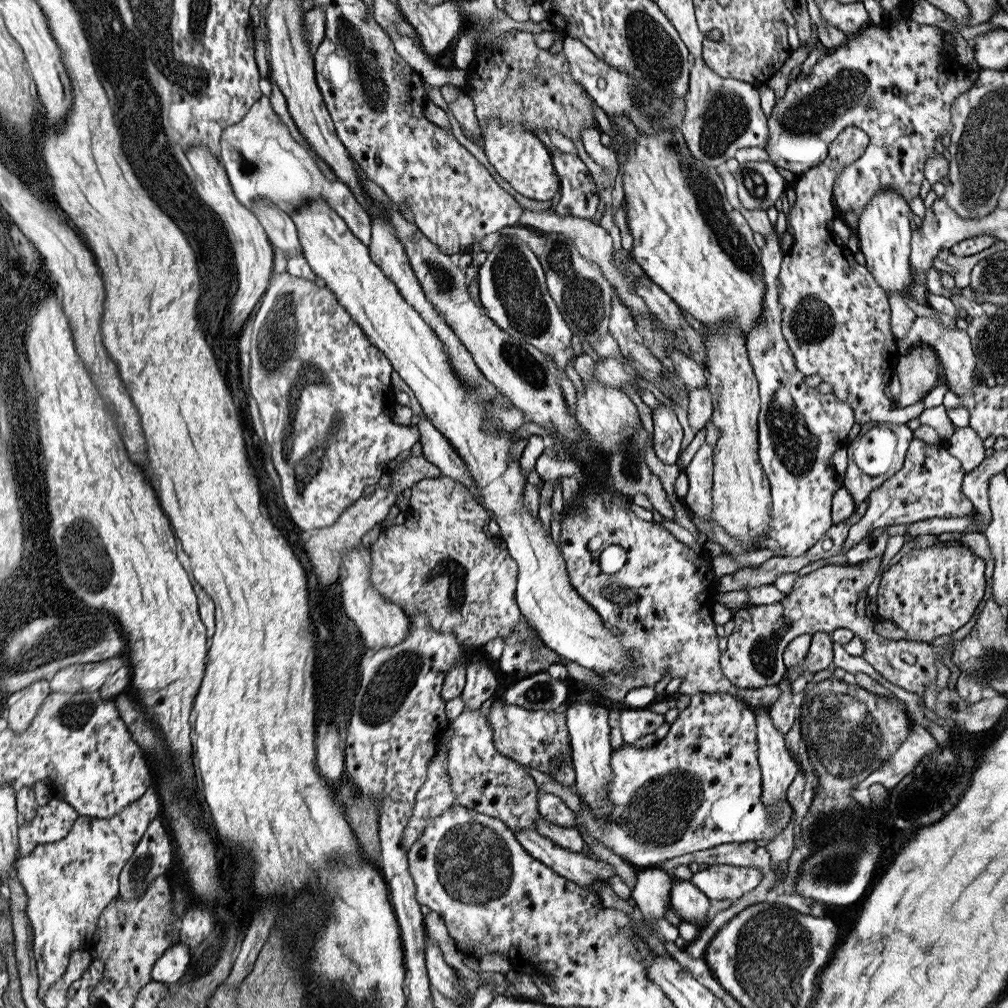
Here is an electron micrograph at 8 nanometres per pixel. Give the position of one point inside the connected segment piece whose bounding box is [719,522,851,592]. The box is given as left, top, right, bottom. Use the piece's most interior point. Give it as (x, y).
(833, 541)

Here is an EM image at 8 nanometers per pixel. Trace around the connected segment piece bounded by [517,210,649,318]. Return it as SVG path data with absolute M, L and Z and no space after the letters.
M523 210L521 218L517 220L517 226L523 226L523 228L531 226L531 228L543 230L545 234L555 232L555 234L567 234L567 236L571 236L571 238L575 240L575 246L577 246L579 254L581 254L585 260L589 260L591 264L595 264L595 266L601 270L601 274L609 280L609 284L613 284L613 286L617 288L617 294L619 294L619 298L621 298L621 304L623 304L627 310L631 310L633 318L645 316L645 314L649 312L647 306L643 304L643 298L639 298L639 296L633 294L633 288L631 288L633 278L621 274L621 272L615 268L615 264L613 264L613 244L611 244L609 232L603 230L599 224L593 224L593 220L577 218L577 216L573 216L573 214L571 214L571 216L559 216L555 210L553 210L553 212L549 212L549 210L535 210L535 212L533 212L533 210Z

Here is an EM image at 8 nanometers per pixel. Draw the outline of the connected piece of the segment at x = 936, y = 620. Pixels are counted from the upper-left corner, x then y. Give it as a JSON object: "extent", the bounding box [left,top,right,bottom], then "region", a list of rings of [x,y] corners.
{"extent":[877,542,989,642],"region":[[[943,542],[925,548],[907,552],[897,564],[893,564],[887,572],[883,572],[879,588],[877,588],[877,614],[881,620],[893,620],[899,628],[907,630],[911,642],[931,642],[937,636],[953,634],[963,628],[973,614],[979,612],[981,602],[989,594],[989,580],[985,576],[985,560],[975,556],[969,548],[961,546],[945,546]]]}

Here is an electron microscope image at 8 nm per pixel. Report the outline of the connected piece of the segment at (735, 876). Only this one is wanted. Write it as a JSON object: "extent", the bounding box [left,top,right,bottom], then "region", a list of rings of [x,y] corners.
{"extent":[689,864,765,902],"region":[[[715,864],[693,874],[689,882],[693,882],[713,902],[725,898],[739,900],[745,892],[757,888],[763,880],[765,872],[761,868]]]}

